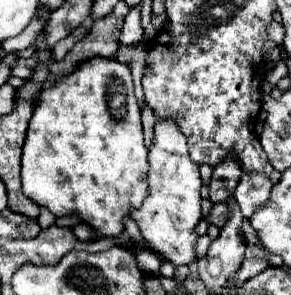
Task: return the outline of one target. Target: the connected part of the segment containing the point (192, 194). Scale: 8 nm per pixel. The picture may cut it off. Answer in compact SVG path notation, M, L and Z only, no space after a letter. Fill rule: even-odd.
M172 119L156 121L154 127L154 145L148 155L148 195L142 201L142 207L132 211L132 219L140 227L140 233L148 247L162 255L174 267L190 265L196 257L196 225L202 219L200 213L200 187L202 179L198 165L192 163L188 155L186 137Z

